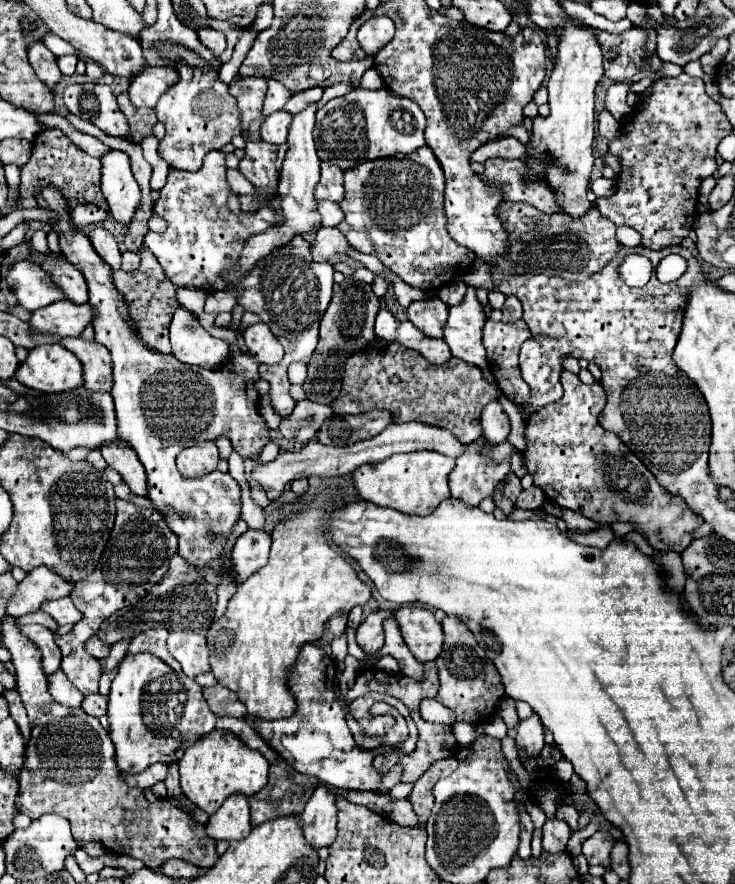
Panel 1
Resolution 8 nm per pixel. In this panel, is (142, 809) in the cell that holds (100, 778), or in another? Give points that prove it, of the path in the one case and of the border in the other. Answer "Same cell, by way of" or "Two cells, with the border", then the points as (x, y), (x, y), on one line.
Same cell, by way of (115, 786), (138, 808)

